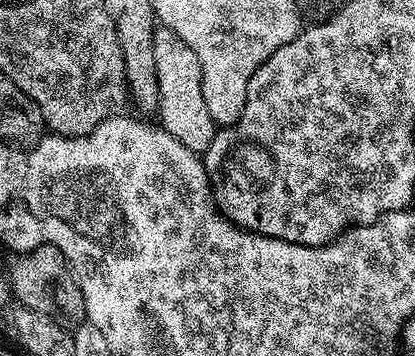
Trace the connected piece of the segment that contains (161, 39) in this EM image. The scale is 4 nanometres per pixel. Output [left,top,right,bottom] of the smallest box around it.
[153,27,215,154]

